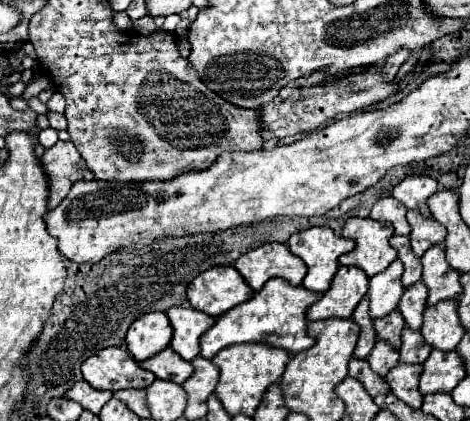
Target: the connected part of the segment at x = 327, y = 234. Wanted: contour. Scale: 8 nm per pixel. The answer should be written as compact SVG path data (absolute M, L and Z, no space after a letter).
M311 227L289 239L289 249L305 261L307 275L303 287L309 291L327 291L339 269L339 255L353 251L355 241L337 237L329 227Z

